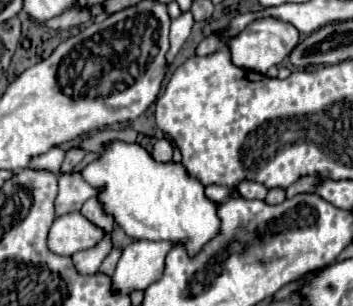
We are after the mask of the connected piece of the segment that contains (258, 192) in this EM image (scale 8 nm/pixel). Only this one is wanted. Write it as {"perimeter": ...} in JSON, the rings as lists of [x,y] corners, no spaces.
{"perimeter":[[[243,181],[243,183],[239,183],[237,191],[245,199],[265,199],[265,195],[267,195],[265,185],[259,185],[255,181]]]}

